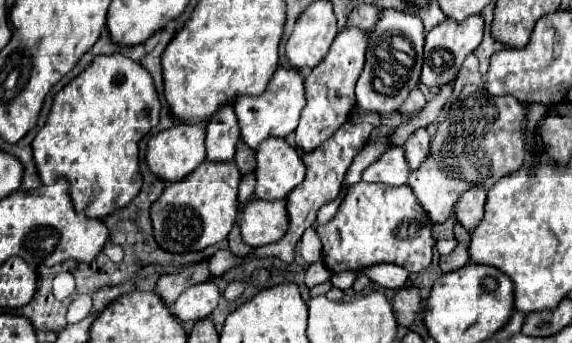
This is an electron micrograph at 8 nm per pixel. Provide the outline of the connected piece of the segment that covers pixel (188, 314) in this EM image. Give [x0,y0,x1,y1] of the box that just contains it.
[171,281,221,323]

